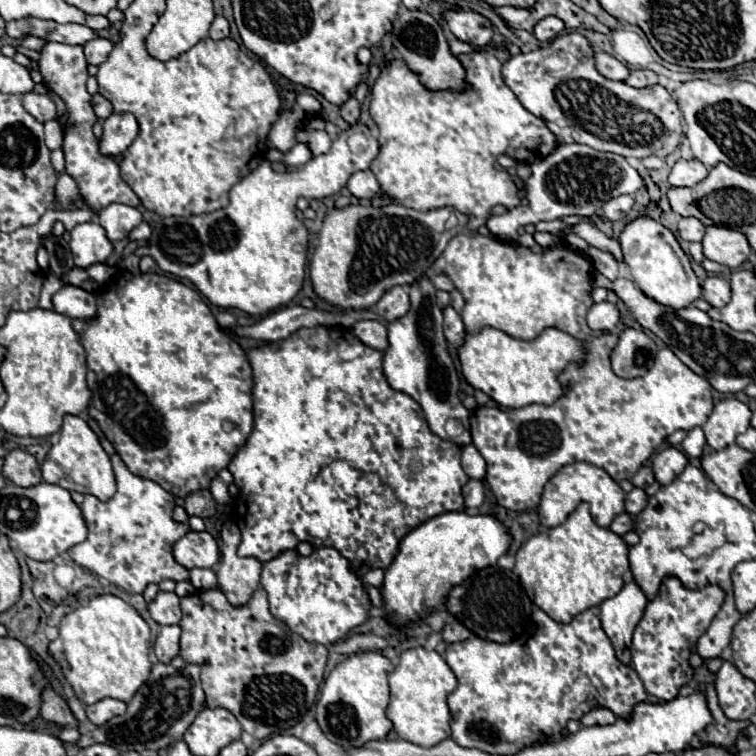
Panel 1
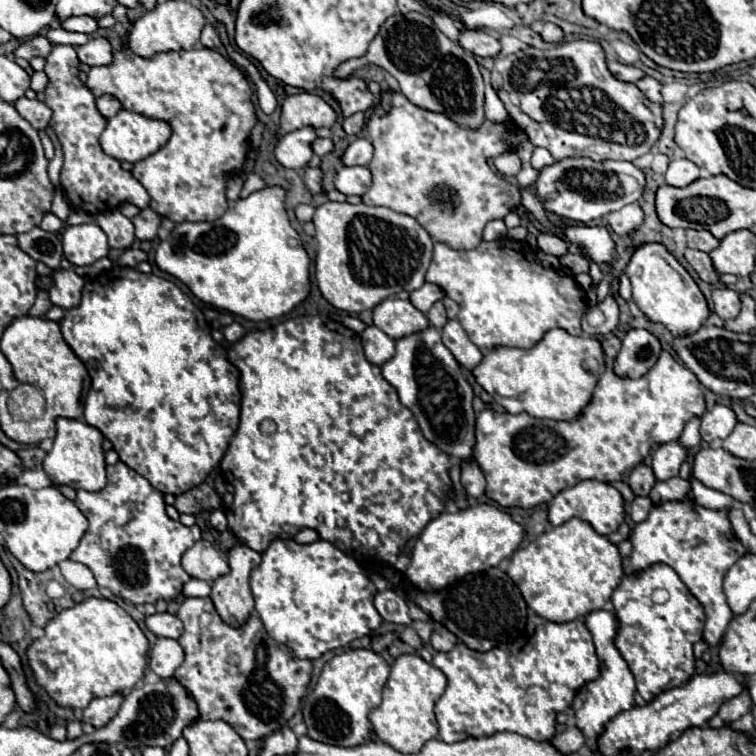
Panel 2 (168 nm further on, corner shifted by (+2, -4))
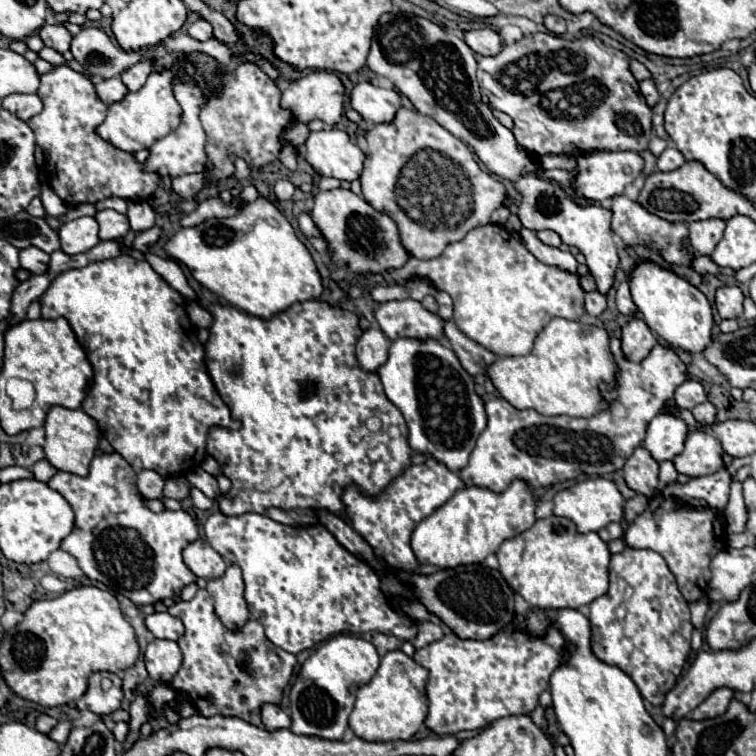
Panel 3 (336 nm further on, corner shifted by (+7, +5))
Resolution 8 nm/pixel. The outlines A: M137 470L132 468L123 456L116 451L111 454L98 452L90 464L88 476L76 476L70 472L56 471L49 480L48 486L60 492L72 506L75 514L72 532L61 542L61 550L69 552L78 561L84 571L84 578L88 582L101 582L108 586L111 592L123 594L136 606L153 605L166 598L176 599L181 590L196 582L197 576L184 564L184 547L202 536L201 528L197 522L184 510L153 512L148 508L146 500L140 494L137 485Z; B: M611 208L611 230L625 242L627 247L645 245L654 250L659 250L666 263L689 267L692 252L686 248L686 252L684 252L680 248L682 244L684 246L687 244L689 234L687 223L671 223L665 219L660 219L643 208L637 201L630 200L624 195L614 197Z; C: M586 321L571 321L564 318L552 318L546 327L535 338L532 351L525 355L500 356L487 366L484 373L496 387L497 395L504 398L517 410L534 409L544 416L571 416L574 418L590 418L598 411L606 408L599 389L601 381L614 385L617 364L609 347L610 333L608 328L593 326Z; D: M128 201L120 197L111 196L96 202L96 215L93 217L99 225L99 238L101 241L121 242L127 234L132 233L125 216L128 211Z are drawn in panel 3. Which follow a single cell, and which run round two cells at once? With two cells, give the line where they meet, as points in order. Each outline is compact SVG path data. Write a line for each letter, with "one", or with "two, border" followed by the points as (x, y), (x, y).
A: one
B: one
C: one
D: two, border (97, 212), (103, 208), (113, 208), (124, 216)

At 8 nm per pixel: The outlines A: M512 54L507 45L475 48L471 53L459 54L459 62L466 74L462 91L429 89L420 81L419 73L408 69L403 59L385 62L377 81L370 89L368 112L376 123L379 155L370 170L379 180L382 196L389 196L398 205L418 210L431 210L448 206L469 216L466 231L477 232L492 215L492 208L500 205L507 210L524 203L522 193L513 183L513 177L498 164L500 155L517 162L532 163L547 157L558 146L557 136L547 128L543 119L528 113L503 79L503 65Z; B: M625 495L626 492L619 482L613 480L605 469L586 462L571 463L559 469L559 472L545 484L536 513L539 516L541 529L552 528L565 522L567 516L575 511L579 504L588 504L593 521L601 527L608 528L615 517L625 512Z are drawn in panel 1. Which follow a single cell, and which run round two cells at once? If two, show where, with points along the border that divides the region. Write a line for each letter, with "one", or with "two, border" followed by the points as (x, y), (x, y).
A: one
B: one

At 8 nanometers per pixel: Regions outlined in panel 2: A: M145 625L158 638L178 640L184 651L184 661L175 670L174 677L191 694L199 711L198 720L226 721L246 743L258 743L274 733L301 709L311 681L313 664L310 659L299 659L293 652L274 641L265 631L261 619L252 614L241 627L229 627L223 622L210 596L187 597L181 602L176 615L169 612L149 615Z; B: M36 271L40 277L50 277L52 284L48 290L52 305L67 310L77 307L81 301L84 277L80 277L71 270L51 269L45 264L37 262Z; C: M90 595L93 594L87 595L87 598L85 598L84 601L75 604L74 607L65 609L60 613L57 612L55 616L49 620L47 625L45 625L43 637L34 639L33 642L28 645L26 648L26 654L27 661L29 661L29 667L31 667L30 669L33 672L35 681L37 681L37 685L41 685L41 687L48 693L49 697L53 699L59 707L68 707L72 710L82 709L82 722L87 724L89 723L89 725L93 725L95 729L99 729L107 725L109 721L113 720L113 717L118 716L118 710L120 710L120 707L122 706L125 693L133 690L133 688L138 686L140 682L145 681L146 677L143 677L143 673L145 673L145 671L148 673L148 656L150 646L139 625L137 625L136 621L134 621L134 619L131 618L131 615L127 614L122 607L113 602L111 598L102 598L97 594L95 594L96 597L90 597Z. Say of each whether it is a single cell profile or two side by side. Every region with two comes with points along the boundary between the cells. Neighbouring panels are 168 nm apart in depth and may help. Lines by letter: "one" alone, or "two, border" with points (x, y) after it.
A: two, border (177, 614), (176, 616), (183, 626), (178, 639)
B: one
C: two, border (124, 694), (115, 692), (93, 698), (84, 710)

